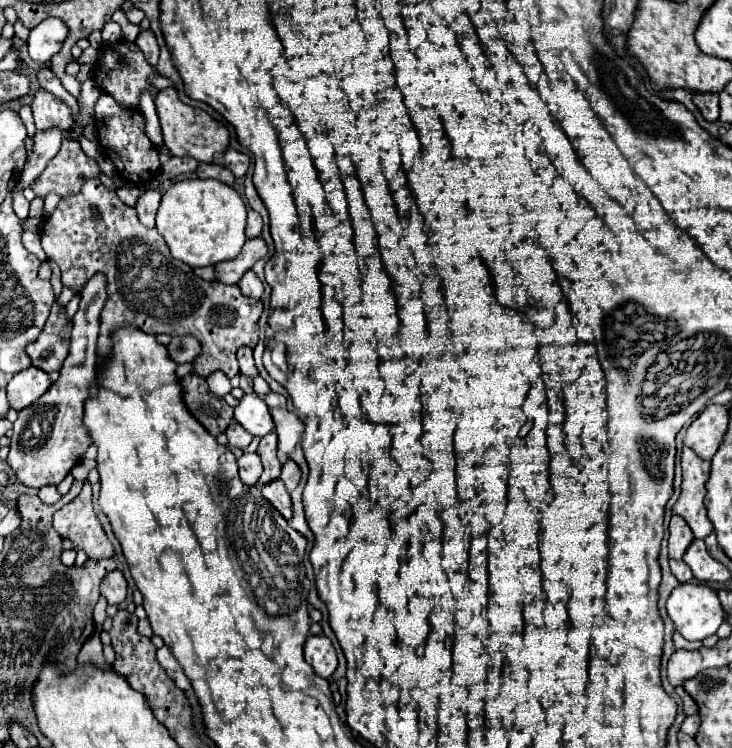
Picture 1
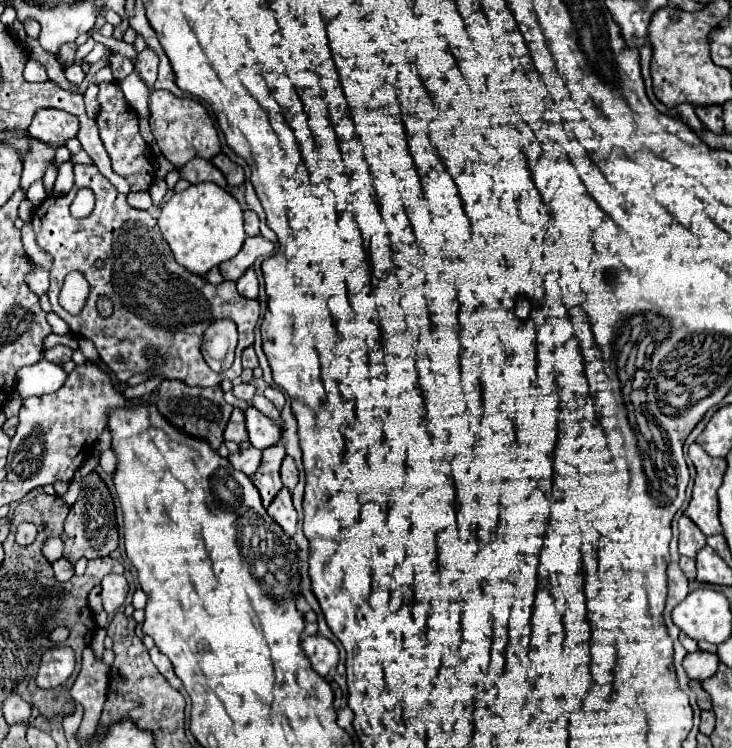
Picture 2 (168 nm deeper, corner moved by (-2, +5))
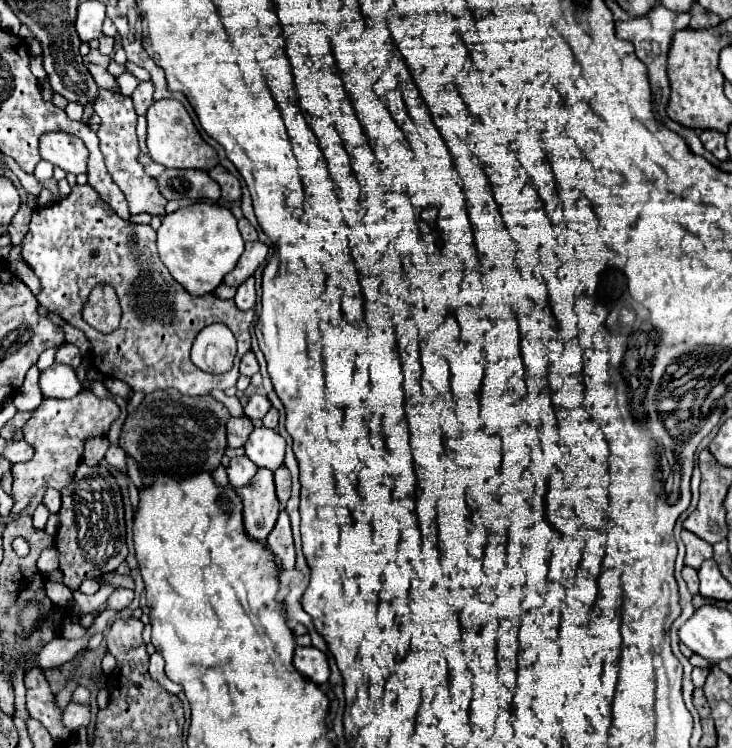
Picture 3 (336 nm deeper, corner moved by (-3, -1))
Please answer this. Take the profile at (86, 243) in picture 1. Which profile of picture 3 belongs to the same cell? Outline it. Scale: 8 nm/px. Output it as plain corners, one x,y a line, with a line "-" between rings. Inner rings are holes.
76,185
66,199
62,199
62,201
58,201
58,203
52,203
52,205
48,205
48,207
36,207
36,209
34,209
32,221
30,221
30,229
28,229
28,233
26,233
24,241
22,241
22,259
30,265
30,269
32,269
32,271
36,273
36,277
40,279
40,293
36,295
38,303
44,305
44,307
48,307
48,309
52,309
52,311
58,311
58,313
62,315
62,319
66,319
72,327
76,327
76,329
80,329
80,331
86,333
86,337
88,337
90,343
92,343
94,365
96,365
96,369
98,369
100,373
104,373
104,375
108,375
108,377
116,377
118,381
128,383
134,391
142,391
142,393
152,393
152,391
156,391
156,389
170,389
170,387
174,387
174,389
178,389
178,391
184,393
184,395
206,395
206,393
210,393
212,389
222,389
222,391
224,391
224,389
236,385
236,381
238,381
238,377
240,377
240,373
238,373
238,363
240,363
242,355
244,355
246,351
250,351
250,323
252,323
252,319
254,319
254,311
240,311
240,309
236,309
236,305
234,305
232,299
230,299
230,301
222,301
222,299
218,299
218,297
214,297
214,295
192,297
192,295
184,293
184,289
170,277
168,269
164,267
164,263
162,263
160,257
158,257
158,251
156,251
156,231
154,231
150,225
136,225
136,223
130,223
130,221
120,219
120,217
110,209
110,205
104,203
104,201
96,195
96,191
94,191
90,185
-
96,283
110,283
110,285
116,289
118,299
120,299
120,307
122,307
120,327
118,327
114,333
108,333
108,335
104,335
104,333
92,329
90,325
86,325
86,321
84,321
82,315
80,315
82,305
86,303
86,299
88,299
88,295
90,295
90,291
92,291
92,287
94,287
-
210,323
224,323
224,325
228,325
230,331
236,335
236,341
238,341
238,361
236,361
234,367
232,367
228,373
224,373
224,375
204,373
204,371
196,369
196,365
192,365
192,361
190,361
190,345
192,345
192,339
198,335
200,329
204,329
204,327
210,325

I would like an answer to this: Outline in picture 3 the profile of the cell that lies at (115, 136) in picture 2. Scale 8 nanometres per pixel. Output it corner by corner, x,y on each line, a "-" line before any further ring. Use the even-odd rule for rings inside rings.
100,89
100,95
94,103
94,111
100,115
102,125
98,129
98,139
100,139
100,151
104,155
104,163
108,173
112,175
112,181
120,187
124,193
130,213
150,213
160,219
164,219
166,211
166,199
160,195
156,187
156,179
148,177
144,173
144,167
136,161
140,149
138,149
138,139
136,139
136,111
132,105
130,97
122,97
120,93
112,93
108,89

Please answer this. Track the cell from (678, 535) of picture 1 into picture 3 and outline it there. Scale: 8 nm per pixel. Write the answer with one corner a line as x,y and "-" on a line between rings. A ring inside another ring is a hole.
682,531
682,541
686,545
686,565
700,569
704,559
712,559
712,545
702,541
690,531

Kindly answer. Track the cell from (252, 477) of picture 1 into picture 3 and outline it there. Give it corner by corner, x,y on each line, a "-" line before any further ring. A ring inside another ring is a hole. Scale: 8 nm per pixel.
234,457
226,469
228,483
236,489
244,487
244,485
248,485
248,481
252,481
256,471
258,471
256,465
252,465
252,461
248,461
248,457

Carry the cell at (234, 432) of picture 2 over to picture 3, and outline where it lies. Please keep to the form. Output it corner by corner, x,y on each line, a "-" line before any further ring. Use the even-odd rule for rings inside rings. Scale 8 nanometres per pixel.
242,415
242,417
230,417
226,431
228,431
228,447
244,447
246,439
250,437
254,425
252,421

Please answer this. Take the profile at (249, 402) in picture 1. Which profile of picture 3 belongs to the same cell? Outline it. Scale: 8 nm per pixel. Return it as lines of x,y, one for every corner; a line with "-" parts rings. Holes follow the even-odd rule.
256,427
244,445
246,457
254,465
270,471
276,471
284,463
284,447
286,441
276,431
266,427

